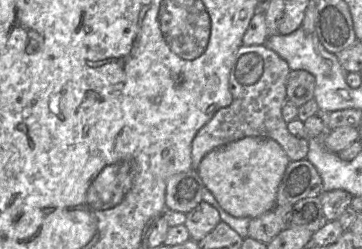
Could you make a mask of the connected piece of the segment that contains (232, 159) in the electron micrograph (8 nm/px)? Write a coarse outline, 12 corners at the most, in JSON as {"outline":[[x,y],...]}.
{"outline":[[248,136],[207,153],[196,171],[227,213],[276,207],[289,162]]}

